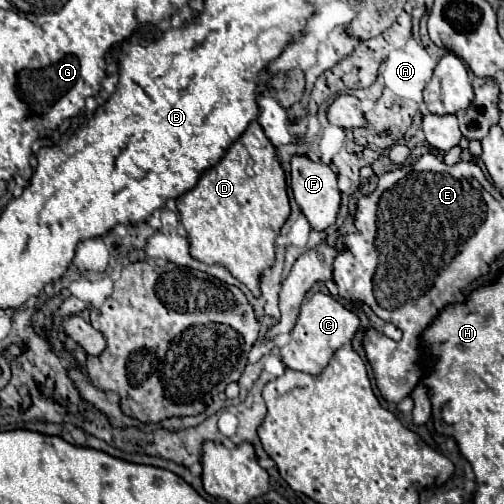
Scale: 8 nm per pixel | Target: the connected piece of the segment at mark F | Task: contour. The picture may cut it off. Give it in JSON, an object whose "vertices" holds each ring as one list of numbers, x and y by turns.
{"vertices":[[293,156,293,160,291,160,291,188,293,188,295,202,299,204,301,212,307,216,313,230,323,232,337,220,341,194,337,190,337,176,329,166,325,166,321,162,311,162,307,156]]}

